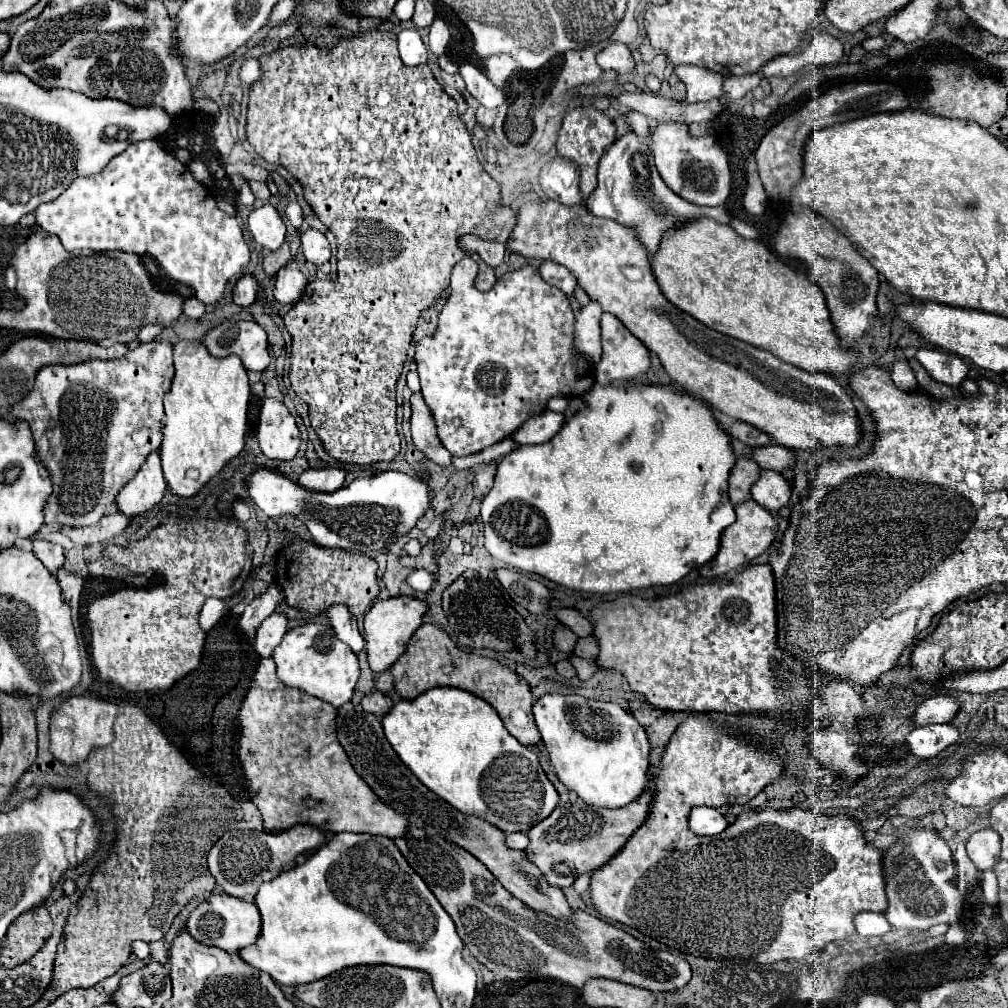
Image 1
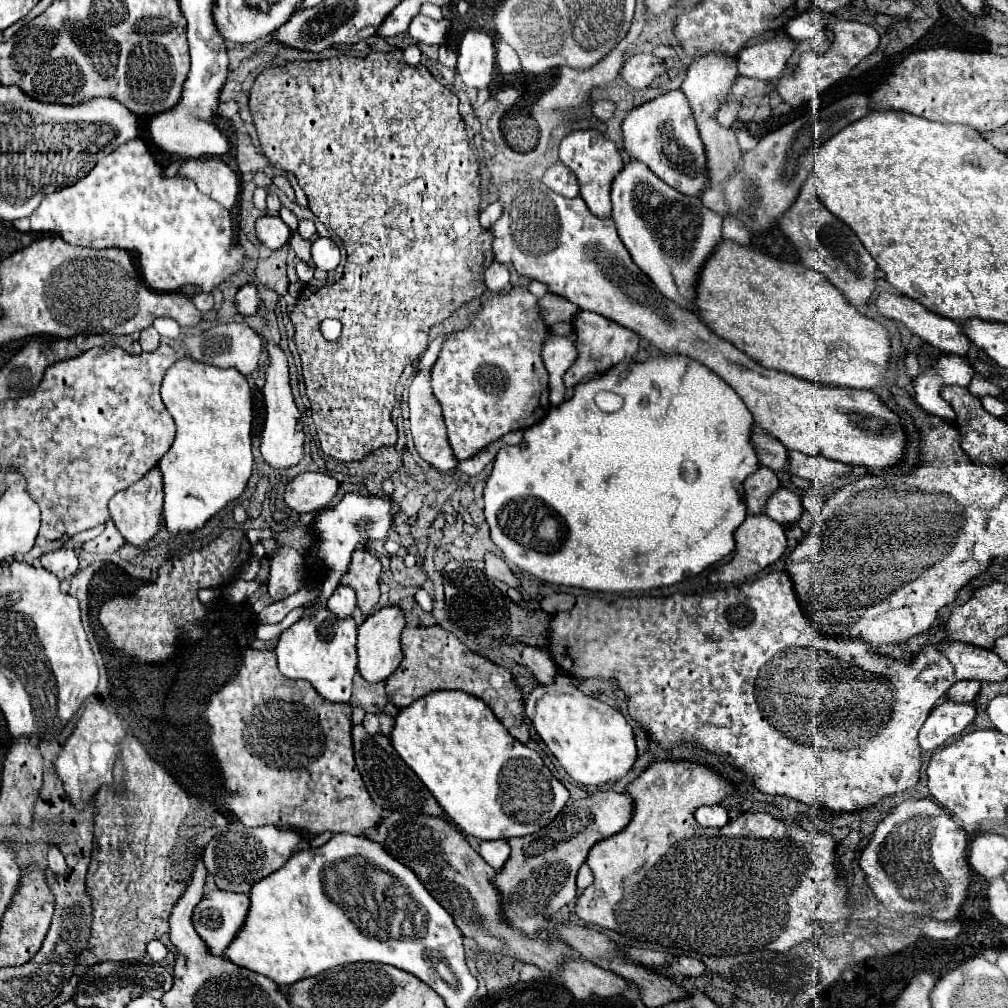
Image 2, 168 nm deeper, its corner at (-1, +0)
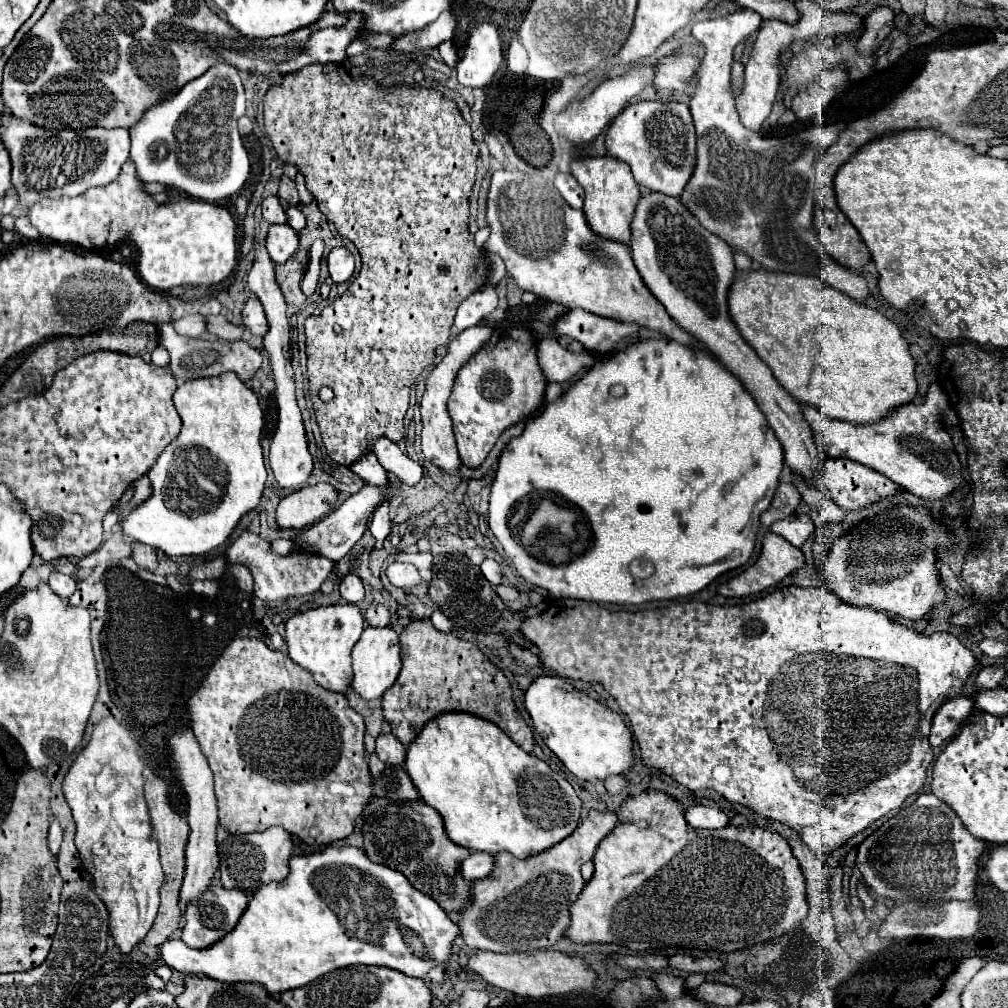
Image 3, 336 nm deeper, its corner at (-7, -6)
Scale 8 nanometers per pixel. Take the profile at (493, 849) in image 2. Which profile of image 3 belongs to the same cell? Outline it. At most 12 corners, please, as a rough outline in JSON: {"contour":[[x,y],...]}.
{"contour":[[472,852],[460,866],[466,880],[494,872],[496,860],[488,852]]}

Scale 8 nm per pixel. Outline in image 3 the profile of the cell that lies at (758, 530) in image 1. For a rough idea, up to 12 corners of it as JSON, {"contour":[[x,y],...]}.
{"contour":[[768,532],[758,560],[722,584],[724,596],[762,592],[802,564],[804,554]]}

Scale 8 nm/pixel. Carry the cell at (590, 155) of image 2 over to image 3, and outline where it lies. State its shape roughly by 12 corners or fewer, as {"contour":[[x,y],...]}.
{"contour":[[574,160],[590,228],[628,244],[640,198],[628,164]]}

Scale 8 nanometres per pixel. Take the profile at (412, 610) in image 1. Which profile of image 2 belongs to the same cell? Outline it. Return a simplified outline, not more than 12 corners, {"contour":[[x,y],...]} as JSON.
{"contour":[[388,606],[358,628],[358,674],[384,682],[402,662],[404,612]]}

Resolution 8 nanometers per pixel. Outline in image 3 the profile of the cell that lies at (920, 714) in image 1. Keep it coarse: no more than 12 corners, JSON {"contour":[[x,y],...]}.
{"contour":[[984,666],[974,684],[974,694],[994,690],[1006,676],[1004,668]]}

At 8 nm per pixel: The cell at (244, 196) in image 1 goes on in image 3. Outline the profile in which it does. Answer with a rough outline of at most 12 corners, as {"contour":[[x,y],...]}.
{"contour":[[276,196],[262,202],[262,216],[268,224],[286,224],[284,208]]}

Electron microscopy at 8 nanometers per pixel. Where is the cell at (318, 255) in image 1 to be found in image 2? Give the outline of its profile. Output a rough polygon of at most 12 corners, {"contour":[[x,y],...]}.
{"contour":[[332,238],[312,242],[316,268],[336,270],[340,250]]}

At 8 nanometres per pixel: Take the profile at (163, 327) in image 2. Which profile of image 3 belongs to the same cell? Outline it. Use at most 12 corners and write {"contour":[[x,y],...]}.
{"contour":[[200,314],[182,316],[172,322],[174,330],[186,338],[206,334]]}

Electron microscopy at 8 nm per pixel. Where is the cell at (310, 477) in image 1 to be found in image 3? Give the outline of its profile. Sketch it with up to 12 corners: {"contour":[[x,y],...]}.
{"contour":[[318,482],[280,500],[280,528],[304,530],[330,514],[338,492]]}

